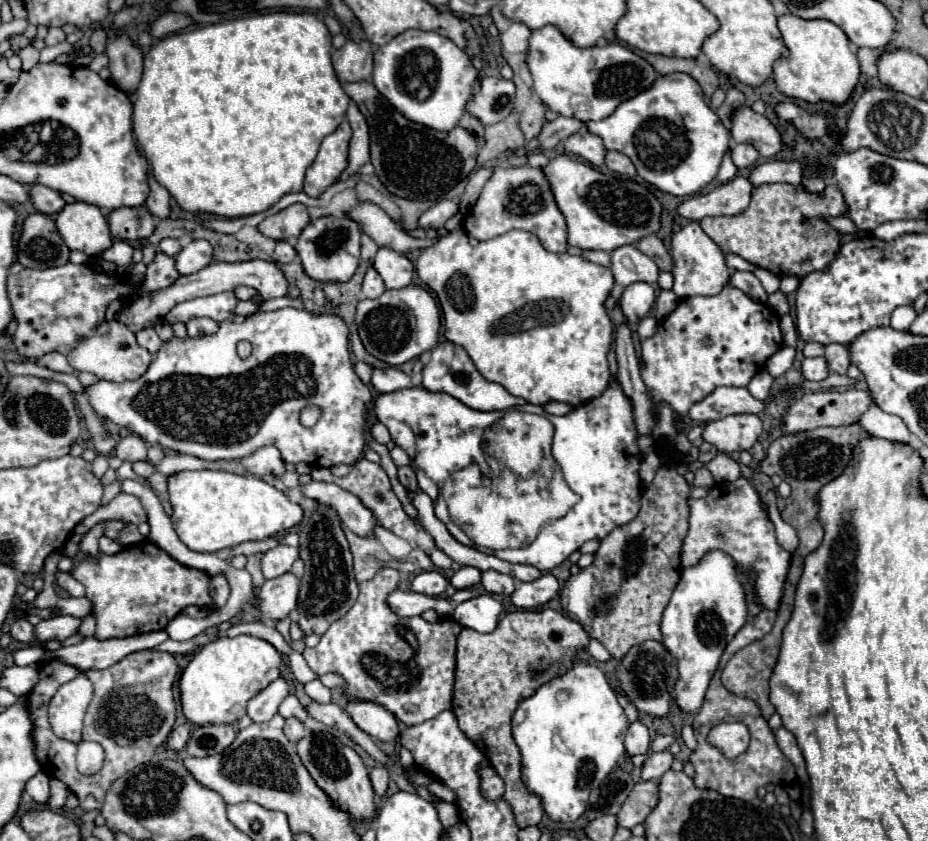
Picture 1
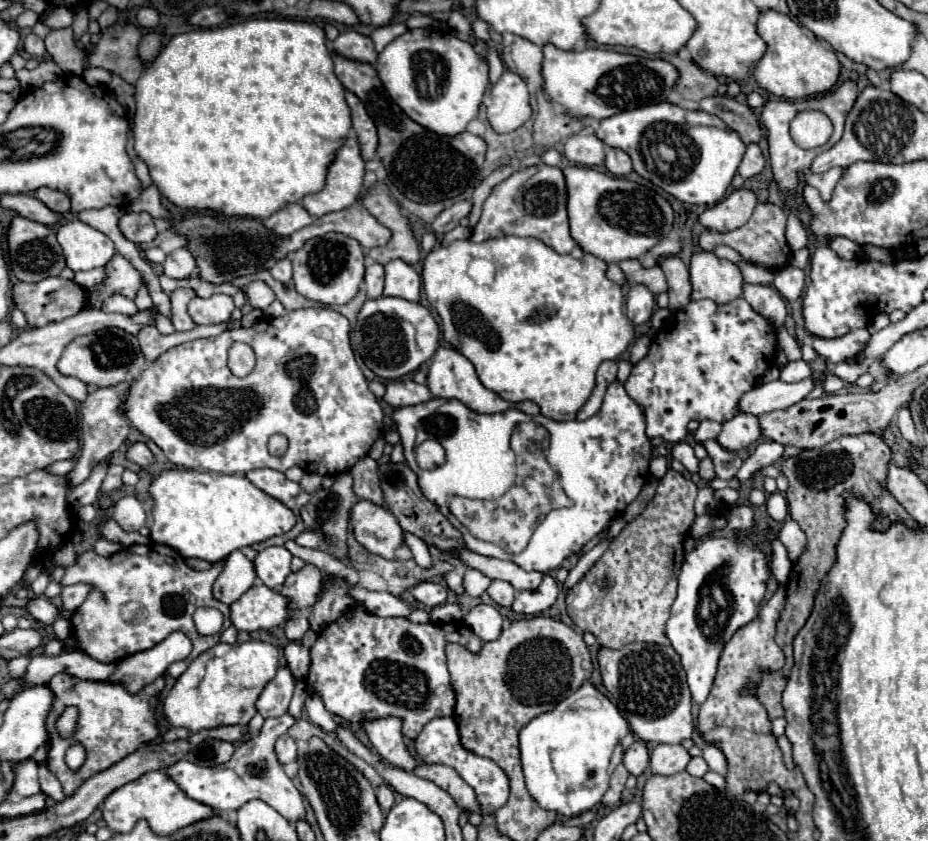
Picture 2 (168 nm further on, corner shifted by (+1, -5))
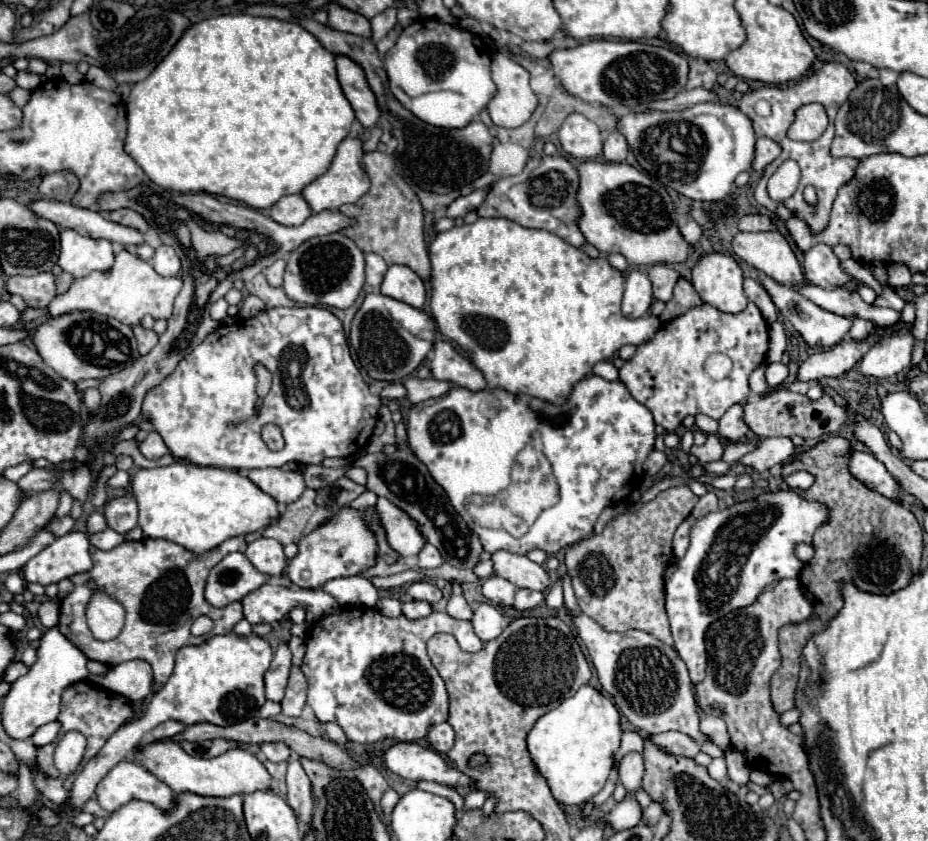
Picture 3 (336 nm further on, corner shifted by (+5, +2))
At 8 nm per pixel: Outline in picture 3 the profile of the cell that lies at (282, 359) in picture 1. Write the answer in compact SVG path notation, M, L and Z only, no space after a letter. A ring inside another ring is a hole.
M278 307L278 309L268 309L252 319L238 319L234 321L232 325L220 325L214 333L210 333L204 343L200 343L192 355L188 355L172 375L168 375L158 387L154 387L152 391L146 393L146 399L144 399L144 405L142 405L142 415L144 419L148 419L154 429L162 435L164 443L168 445L170 453L176 457L176 459L188 459L190 463L194 465L210 465L210 467L222 467L222 469L236 469L236 471L242 471L242 469L256 469L256 467L282 467L284 463L288 461L296 461L298 465L310 465L310 463L320 463L322 459L326 457L348 457L348 455L354 455L358 451L362 451L370 437L372 437L372 431L374 431L374 425L378 421L378 409L380 409L382 401L380 397L374 397L368 389L368 385L364 383L358 367L354 365L352 357L350 357L350 349L348 349L348 343L346 343L346 335L344 335L344 329L342 329L342 323L338 317L334 317L326 307L292 307L292 309L286 309L286 307ZM256 365L264 365L270 373L272 373L272 387L270 387L270 393L264 397L264 403L262 403L262 409L256 411L254 405L256 405L256 373L254 373L254 367ZM266 423L274 423L282 429L282 435L284 435L284 449L282 451L270 451L266 449L266 443L262 441L260 437L260 429L262 425Z

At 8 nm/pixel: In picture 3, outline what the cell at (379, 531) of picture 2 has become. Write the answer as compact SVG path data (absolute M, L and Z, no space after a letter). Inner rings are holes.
M380 497L376 509L386 529L390 547L404 557L418 555L420 549L426 545L426 539L420 533L418 523L414 523L414 519L410 519L400 507L394 507L394 503L390 503L388 499Z

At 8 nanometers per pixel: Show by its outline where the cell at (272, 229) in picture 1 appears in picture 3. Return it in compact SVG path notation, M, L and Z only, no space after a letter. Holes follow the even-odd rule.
M300 193L282 197L270 209L270 217L282 225L302 225L310 215L312 215L312 209Z

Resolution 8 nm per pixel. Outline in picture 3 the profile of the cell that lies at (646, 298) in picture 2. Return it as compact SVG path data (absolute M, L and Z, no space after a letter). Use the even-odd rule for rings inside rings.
M632 269L626 275L624 295L622 295L622 313L626 317L642 317L652 305L652 283L648 275L640 269Z

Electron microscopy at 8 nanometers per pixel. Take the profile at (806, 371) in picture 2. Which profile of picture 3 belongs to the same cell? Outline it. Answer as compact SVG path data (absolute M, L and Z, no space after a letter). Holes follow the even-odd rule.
M768 363L766 365L766 383L770 387L780 385L788 377L788 367L782 363Z

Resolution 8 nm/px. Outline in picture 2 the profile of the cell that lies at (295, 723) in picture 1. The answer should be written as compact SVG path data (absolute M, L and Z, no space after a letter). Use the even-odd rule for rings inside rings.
M288 734L280 736L278 742L276 742L276 754L278 754L278 760L280 760L282 764L290 764L290 762L294 762L296 756L298 756L296 740L294 740L292 736L288 736Z

